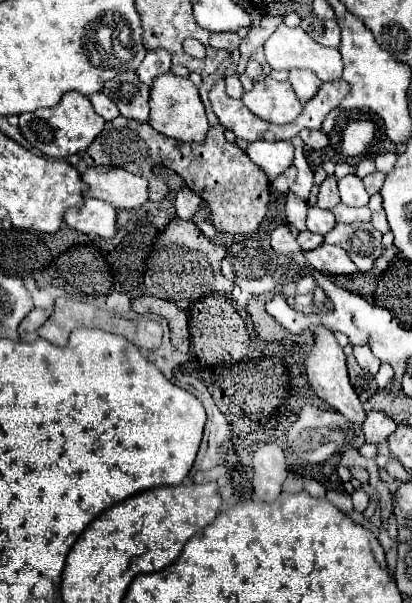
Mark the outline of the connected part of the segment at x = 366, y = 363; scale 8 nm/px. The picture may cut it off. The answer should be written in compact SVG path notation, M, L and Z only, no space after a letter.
M356 345L356 347L354 347L354 357L356 357L356 361L360 363L360 367L362 367L362 369L370 371L372 375L376 375L376 373L378 373L380 361L372 355L372 351L370 351L366 345Z

